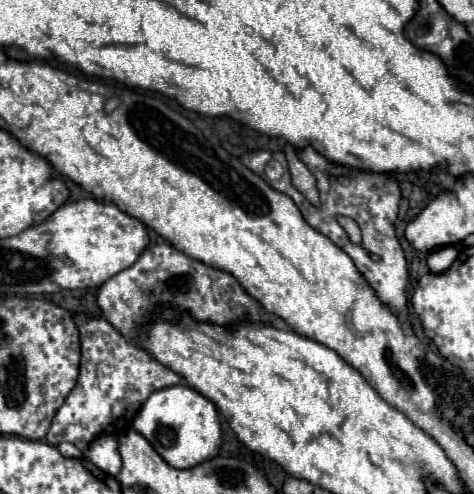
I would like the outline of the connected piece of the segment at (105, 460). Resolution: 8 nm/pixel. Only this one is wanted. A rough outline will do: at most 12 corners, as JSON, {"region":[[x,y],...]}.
{"region":[[101,435],[84,457],[115,477],[122,467],[118,441]]}

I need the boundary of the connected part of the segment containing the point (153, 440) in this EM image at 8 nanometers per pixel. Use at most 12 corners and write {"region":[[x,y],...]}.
{"region":[[188,385],[154,391],[133,428],[176,469],[214,457],[216,405]]}

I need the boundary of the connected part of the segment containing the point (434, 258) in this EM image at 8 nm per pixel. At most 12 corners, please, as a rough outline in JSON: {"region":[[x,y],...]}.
{"region":[[444,247],[428,255],[432,273],[442,273],[456,259],[456,247]]}

